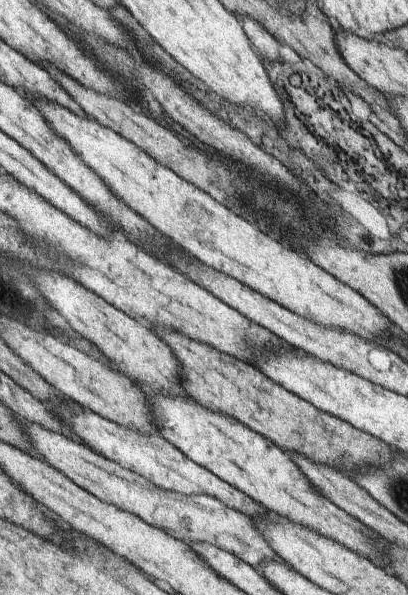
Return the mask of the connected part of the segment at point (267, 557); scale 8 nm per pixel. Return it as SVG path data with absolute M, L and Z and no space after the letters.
M20 419L40 457L82 486L82 489L101 498L103 502L109 502L121 510L141 517L142 521L169 532L188 545L207 543L219 547L241 558L242 561L249 562L255 569L265 562L286 564L282 556L273 550L249 515L233 510L217 498L206 494L186 495L174 490L162 489L154 485L149 478L142 477L141 474L118 465L118 462L105 458L86 443L74 441L64 434L51 432L41 425Z

